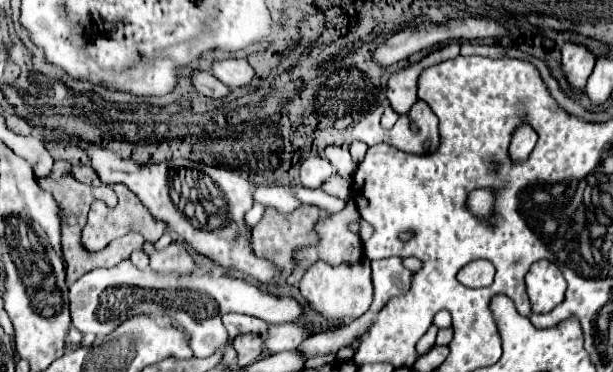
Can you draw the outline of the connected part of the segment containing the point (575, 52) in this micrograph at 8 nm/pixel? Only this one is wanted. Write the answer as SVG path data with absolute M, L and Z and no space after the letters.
M565 43L561 47L561 67L565 73L565 79L573 91L583 91L587 85L587 79L595 67L593 53L587 51L583 45Z

